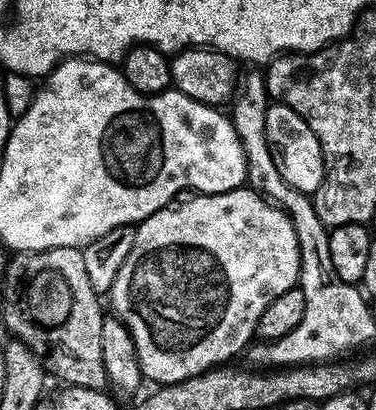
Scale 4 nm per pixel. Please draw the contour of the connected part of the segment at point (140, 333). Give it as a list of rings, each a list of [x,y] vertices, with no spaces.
[[[246,185],[219,195],[198,193],[190,198],[194,199],[188,200],[187,203],[179,202],[177,205],[163,207],[155,215],[149,215],[147,219],[137,224],[132,241],[132,253],[128,253],[128,261],[124,261],[124,265],[120,265],[120,273],[116,273],[116,281],[108,293],[108,303],[110,299],[111,305],[114,306],[113,314],[128,329],[128,333],[132,333],[132,341],[136,345],[142,374],[149,382],[151,379],[154,385],[179,383],[188,377],[196,377],[200,373],[233,360],[230,359],[233,355],[241,356],[251,340],[255,338],[260,313],[264,313],[264,309],[268,309],[268,305],[272,305],[272,301],[276,301],[276,297],[280,297],[280,293],[292,289],[298,283],[300,249],[296,229],[292,225],[289,215],[281,207],[274,206],[265,195]]]

